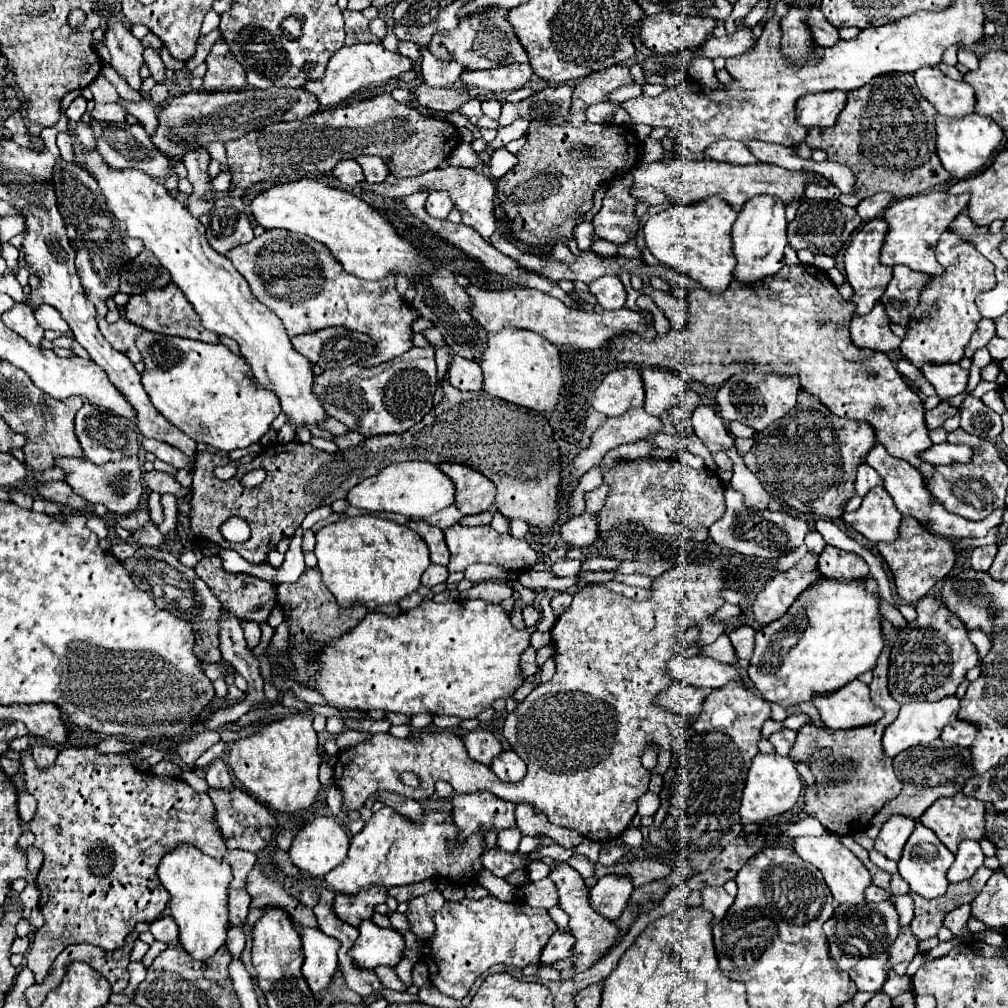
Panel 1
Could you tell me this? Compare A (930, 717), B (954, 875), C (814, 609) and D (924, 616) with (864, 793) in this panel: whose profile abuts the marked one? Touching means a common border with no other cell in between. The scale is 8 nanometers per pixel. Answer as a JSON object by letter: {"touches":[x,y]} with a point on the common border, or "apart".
{"A":{"touches":[883,734]},"B":"apart","C":{"touches":[879,654]},"D":{"touches":[888,688]}}

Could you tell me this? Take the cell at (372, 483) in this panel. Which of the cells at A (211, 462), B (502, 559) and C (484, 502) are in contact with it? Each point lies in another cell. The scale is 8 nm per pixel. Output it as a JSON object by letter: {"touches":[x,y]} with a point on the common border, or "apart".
{"A":{"touches":[387,466]},"B":"apart","C":{"touches":[450,480]}}

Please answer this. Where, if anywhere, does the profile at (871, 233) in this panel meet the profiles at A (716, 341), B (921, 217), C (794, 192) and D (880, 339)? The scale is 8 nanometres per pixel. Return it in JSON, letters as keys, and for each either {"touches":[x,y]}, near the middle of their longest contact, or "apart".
{"A":{"touches":[853,305]},"B":{"touches":[882,244]},"C":"apart","D":{"touches":[867,312]}}

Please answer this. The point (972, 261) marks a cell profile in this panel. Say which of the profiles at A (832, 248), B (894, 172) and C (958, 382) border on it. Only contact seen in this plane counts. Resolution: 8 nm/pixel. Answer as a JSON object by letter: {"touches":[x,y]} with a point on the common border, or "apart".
{"A":"apart","B":"apart","C":{"touches":[938,364]}}

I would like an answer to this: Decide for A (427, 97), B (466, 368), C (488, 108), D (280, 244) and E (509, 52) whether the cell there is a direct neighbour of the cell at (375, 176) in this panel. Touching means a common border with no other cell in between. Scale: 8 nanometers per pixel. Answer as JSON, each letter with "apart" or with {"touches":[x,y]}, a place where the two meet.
{"A":"apart","B":"apart","C":"apart","D":"apart","E":"apart"}

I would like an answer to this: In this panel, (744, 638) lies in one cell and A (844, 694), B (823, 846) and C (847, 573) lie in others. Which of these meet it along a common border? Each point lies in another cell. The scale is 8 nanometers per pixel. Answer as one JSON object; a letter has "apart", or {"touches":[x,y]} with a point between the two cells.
{"A":"apart","B":"apart","C":"apart"}

